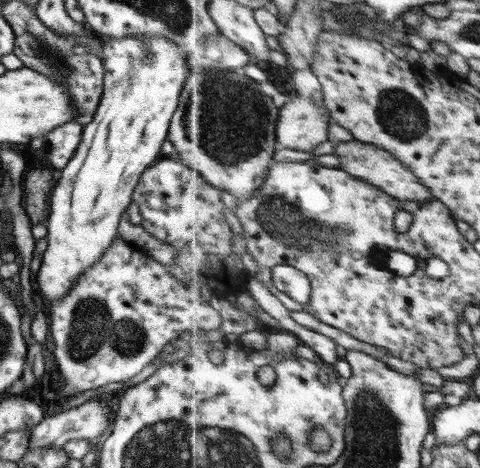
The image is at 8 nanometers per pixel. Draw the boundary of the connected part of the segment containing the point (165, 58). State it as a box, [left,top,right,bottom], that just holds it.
[36,36,196,305]

